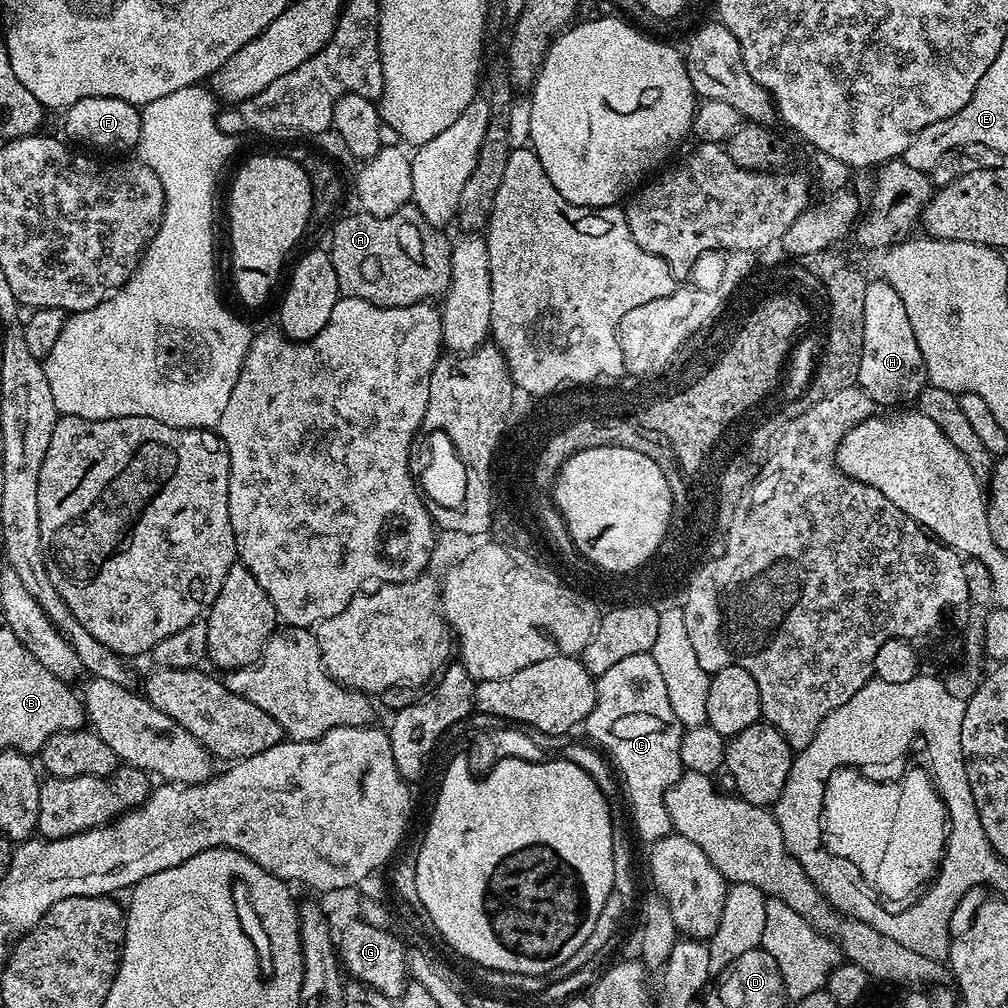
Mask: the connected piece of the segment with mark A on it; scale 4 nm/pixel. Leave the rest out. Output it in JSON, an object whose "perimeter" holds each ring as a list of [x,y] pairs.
{"perimeter":[[[414,206],[399,208],[394,214],[385,216],[371,216],[368,212],[356,210],[353,216],[338,220],[331,225],[330,255],[344,296],[353,296],[376,308],[401,308],[431,301],[431,296],[443,297],[447,292],[450,282],[448,265],[428,261],[424,253],[425,229],[420,211]]]}

